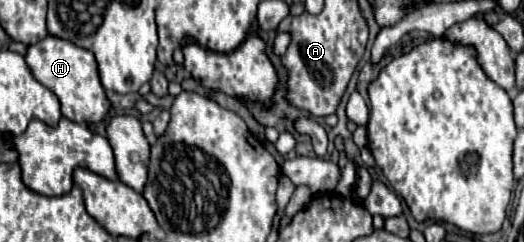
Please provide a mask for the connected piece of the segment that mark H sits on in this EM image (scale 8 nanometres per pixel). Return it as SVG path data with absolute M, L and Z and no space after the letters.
M48 35L40 43L28 47L26 63L32 69L34 77L44 87L48 87L50 91L54 91L58 95L58 99L62 103L62 115L66 119L76 121L76 123L100 123L106 119L112 105L110 105L106 91L102 89L94 53L90 53L88 49L82 49L70 41Z

